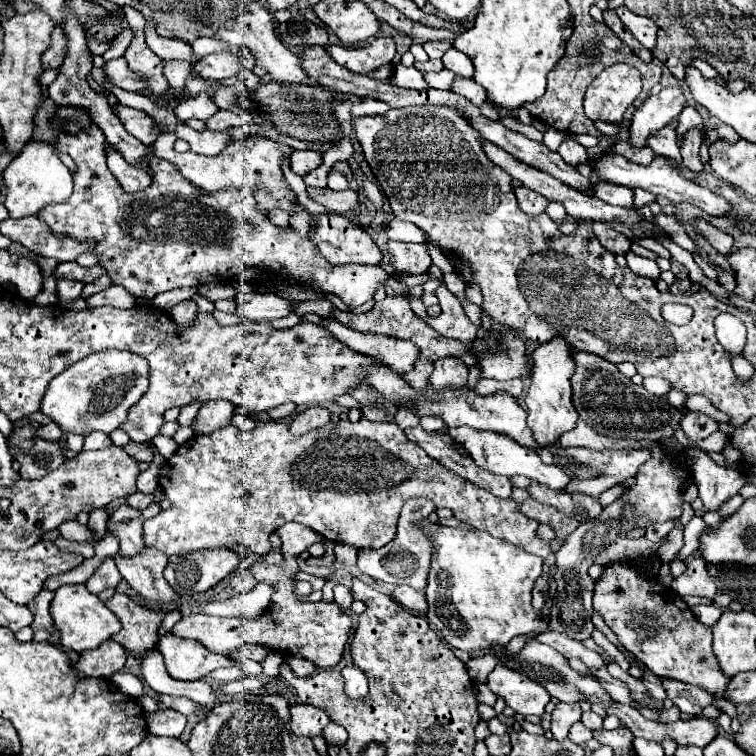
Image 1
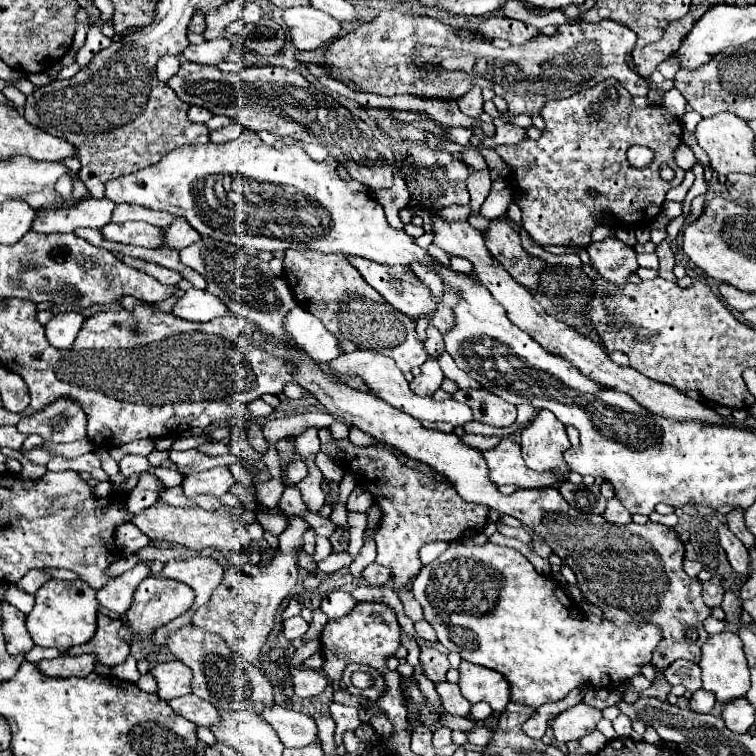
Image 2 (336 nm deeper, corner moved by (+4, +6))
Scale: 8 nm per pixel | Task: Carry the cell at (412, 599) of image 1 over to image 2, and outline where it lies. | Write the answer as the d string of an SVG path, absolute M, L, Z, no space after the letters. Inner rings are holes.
M372 562L370 566L364 568L362 576L364 576L364 580L366 580L368 584L372 584L372 586L384 586L384 584L390 580L390 568L380 566L378 562Z

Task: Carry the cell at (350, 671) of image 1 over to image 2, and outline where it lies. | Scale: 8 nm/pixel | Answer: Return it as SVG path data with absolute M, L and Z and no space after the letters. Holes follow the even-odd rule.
M332 702L330 704L330 714L336 722L336 734L338 736L342 736L348 730L356 730L362 724L360 718L358 718L358 710L350 708L350 706L342 706L342 704Z

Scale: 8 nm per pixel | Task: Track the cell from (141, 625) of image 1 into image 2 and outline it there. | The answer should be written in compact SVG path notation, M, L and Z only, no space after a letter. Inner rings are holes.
M98 614L98 630L92 636L92 640L88 640L86 644L82 644L78 648L72 648L66 654L70 654L70 656L92 654L92 656L96 656L96 662L100 662L108 668L122 664L126 660L126 656L130 654L130 642L118 638L120 626L122 626L120 620L112 620L106 614Z

